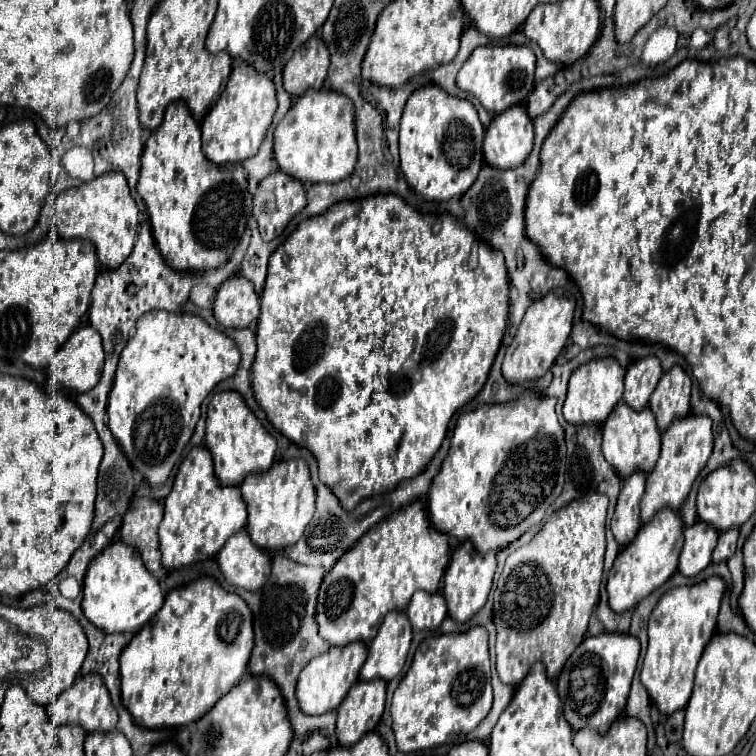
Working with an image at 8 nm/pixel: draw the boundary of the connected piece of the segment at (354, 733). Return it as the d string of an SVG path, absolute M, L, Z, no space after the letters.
M358 681L348 691L346 699L338 707L338 721L336 721L336 735L342 747L352 747L362 739L362 735L376 729L386 705L386 681Z

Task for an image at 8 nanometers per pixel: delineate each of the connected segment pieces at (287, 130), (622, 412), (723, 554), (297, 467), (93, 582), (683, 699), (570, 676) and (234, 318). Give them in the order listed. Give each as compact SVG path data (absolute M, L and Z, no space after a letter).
M308 91L274 129L274 159L280 171L310 183L336 183L346 179L356 165L358 145L354 131L354 107L338 91Z
M620 403L608 415L602 431L604 431L604 439L602 439L604 457L622 479L630 477L634 471L650 473L654 469L660 455L660 431L648 407L642 411L634 411L632 407L626 407L626 403Z
M730 529L730 531L722 531L718 545L714 549L714 563L720 561L728 561L734 553L736 553L736 541L738 541L738 529Z
M288 459L274 463L270 471L248 475L240 485L242 497L248 505L248 533L254 545L262 549L286 549L294 545L308 527L314 513L314 485L304 459Z
M122 541L110 543L92 559L84 577L82 593L82 611L86 619L106 633L140 631L164 603L164 593L158 579L144 567L138 551Z
M708 577L702 583L690 587L670 589L650 615L648 623L648 651L640 671L640 681L648 689L652 701L664 715L672 715L686 707L692 687L698 659L716 631L716 617L724 595L724 581L720 577Z
M602 633L596 637L586 637L578 645L558 677L558 695L564 707L564 717L574 731L590 727L604 735L624 713L638 655L640 643L628 633Z
M230 277L216 293L214 317L222 327L250 327L260 315L260 299L244 277Z

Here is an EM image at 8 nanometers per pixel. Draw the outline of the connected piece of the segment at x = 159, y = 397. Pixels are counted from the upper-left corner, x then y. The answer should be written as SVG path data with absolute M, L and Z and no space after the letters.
M150 311L138 319L136 333L130 337L118 361L116 379L108 399L108 427L118 439L132 467L144 475L150 487L158 489L166 483L194 433L202 401L222 379L228 379L236 373L238 363L240 351L236 343L218 329L212 329L198 315Z

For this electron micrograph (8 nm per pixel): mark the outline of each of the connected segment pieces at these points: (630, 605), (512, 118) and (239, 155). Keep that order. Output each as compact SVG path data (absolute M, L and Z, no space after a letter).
M660 511L654 515L654 519L646 525L642 525L642 531L634 537L634 541L620 551L620 555L614 561L614 567L608 575L608 597L610 607L616 613L634 609L642 599L646 599L654 589L664 585L678 567L678 555L682 549L682 531L684 523L676 511Z
M522 105L496 115L486 129L484 159L496 169L514 169L526 161L534 145L534 125Z
M236 63L216 105L202 121L202 151L212 163L242 163L258 153L276 111L276 89L268 75L258 75L248 63Z

